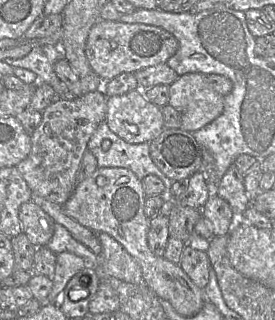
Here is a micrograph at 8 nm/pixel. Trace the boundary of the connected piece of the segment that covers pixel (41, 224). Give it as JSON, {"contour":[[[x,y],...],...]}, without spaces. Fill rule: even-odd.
{"contour":[[[32,201],[19,209],[19,220],[24,233],[35,247],[46,247],[54,234],[55,221]]]}

